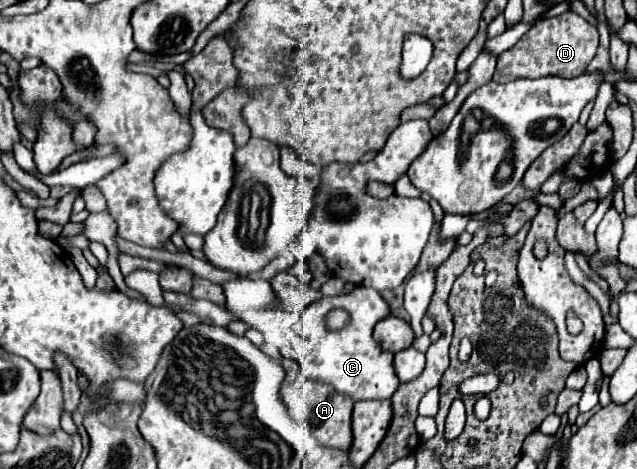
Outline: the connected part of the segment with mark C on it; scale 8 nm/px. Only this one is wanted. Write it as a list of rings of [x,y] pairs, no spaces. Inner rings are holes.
[[[355,287],[353,291],[337,297],[321,297],[305,307],[299,321],[299,341],[297,363],[307,379],[317,379],[333,385],[339,393],[351,397],[353,401],[365,399],[391,399],[399,387],[399,379],[393,371],[393,355],[383,351],[371,337],[377,321],[391,315],[389,303],[375,291],[367,287]],[[343,307],[353,317],[343,331],[323,331],[325,313]]]

